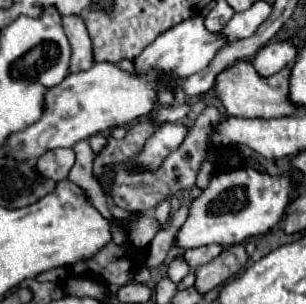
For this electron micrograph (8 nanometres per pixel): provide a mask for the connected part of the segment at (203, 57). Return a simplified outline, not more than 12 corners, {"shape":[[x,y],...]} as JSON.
{"shape":[[193,16],[159,34],[135,60],[185,80],[225,40]]}

